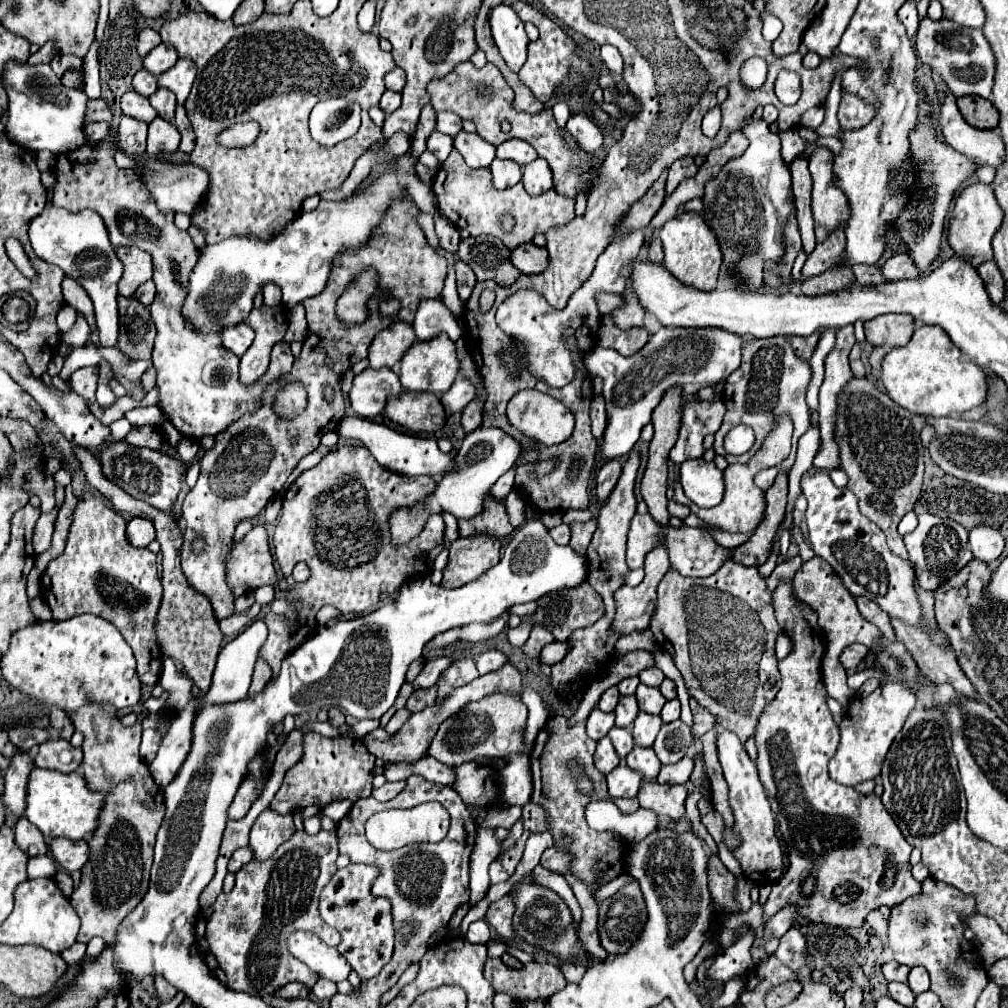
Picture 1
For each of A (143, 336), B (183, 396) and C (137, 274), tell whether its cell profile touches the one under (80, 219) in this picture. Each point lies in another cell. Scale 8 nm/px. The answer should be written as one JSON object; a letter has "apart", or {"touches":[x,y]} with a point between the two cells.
{"A":{"touches":[118,319]},"B":{"touches":[83,210]},"C":{"touches":[122,271]}}

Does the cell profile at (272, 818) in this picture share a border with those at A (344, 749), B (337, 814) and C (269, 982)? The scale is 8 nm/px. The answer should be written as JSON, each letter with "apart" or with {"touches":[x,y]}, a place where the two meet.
{"A":{"touches":[278,813]},"B":"apart","C":{"touches":[274,851]}}

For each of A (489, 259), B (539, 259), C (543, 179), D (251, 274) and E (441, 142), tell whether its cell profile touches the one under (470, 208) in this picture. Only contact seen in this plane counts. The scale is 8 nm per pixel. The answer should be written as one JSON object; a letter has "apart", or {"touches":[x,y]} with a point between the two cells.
{"A":{"touches":[493,237]},"B":{"touches":[521,244]},"C":{"touches":[533,194]},"D":{"touches":[434,197]},"E":{"touches":[447,156]}}

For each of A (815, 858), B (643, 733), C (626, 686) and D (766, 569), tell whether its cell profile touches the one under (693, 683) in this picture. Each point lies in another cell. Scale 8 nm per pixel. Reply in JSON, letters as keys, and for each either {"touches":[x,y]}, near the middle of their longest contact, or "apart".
{"A":{"touches":[770,699]},"B":"apart","C":"apart","D":{"touches":[760,574]}}

